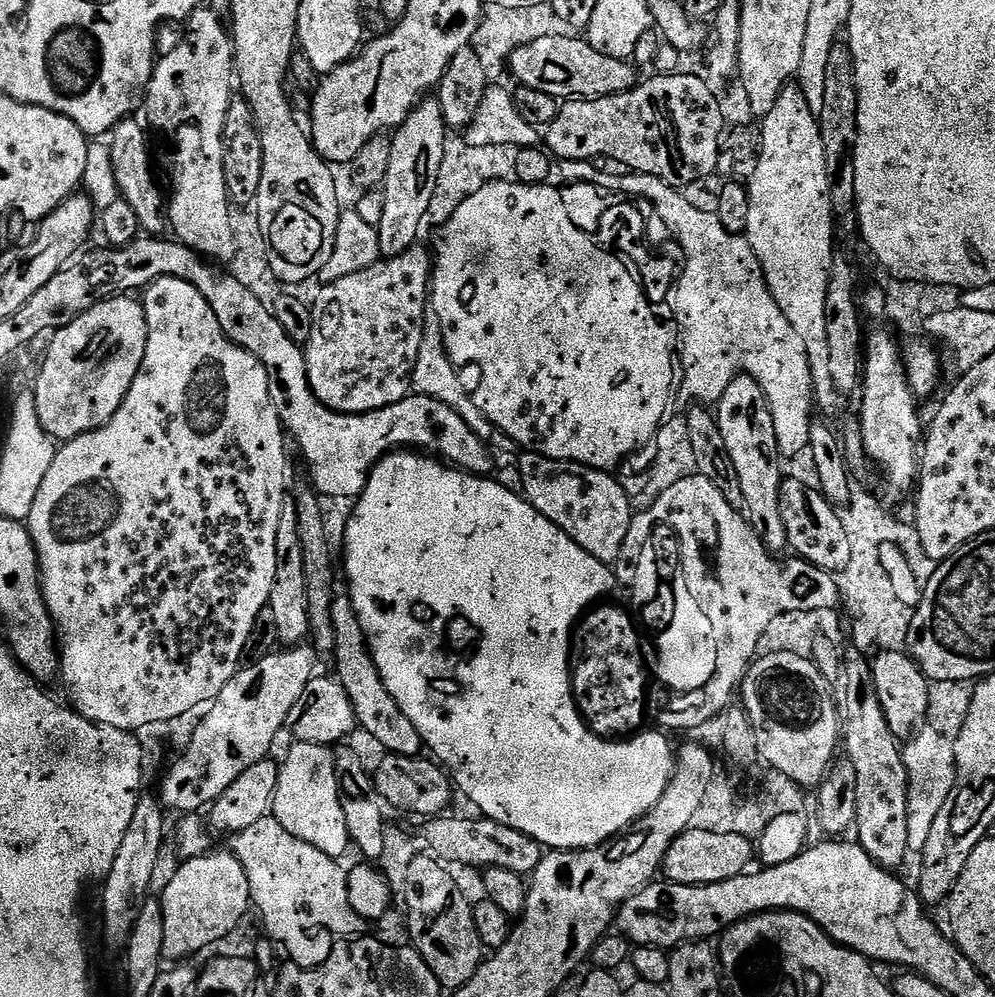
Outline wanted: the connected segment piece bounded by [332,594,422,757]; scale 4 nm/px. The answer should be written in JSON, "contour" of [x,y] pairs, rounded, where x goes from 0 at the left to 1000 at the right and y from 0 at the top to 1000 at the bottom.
{"contour":[[[349,596],[339,597],[338,603],[334,606],[334,619],[338,649],[336,661],[338,661],[339,675],[337,674],[337,677],[356,708],[359,727],[363,731],[367,730],[386,749],[384,751],[387,755],[421,759],[424,754],[424,743],[420,732],[416,732],[416,724],[412,724],[412,720],[404,716],[392,692],[388,692],[378,666],[374,662],[374,655],[370,653],[370,642],[366,639],[354,602]]]}

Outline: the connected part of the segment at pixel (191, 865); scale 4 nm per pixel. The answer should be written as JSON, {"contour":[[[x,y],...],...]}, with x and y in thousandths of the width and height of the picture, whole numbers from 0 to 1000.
{"contour":[[[210,853],[203,859],[191,859],[174,877],[160,900],[166,927],[164,958],[173,965],[181,965],[192,955],[201,955],[212,947],[225,945],[231,936],[246,925],[245,918],[253,907],[251,885],[243,865],[232,854]]]}

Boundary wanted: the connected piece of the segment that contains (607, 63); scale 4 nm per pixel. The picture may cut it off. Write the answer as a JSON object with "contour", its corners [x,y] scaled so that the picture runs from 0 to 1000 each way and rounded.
{"contour":[[[578,35],[551,36],[521,46],[509,63],[513,74],[515,70],[515,76],[520,80],[518,83],[524,88],[545,91],[558,98],[620,96],[639,87],[640,69],[631,60],[613,58],[597,50],[590,39],[578,40],[576,36]]]}

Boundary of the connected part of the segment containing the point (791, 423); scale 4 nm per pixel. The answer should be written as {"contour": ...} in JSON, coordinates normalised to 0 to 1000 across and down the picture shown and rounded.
{"contour":[[[699,208],[685,209],[683,215],[677,215],[669,221],[687,253],[687,274],[684,277],[682,274],[677,289],[681,365],[685,370],[685,380],[681,386],[682,400],[684,397],[687,401],[705,401],[705,406],[716,407],[724,402],[726,395],[730,395],[730,387],[734,387],[738,378],[745,375],[756,377],[772,396],[781,437],[788,439],[791,433],[811,430],[817,420],[818,394],[810,347],[806,347],[802,335],[798,335],[798,327],[790,323],[790,315],[782,311],[782,303],[778,303],[774,295],[758,251],[747,236],[739,237],[731,233],[721,214],[708,213]]]}

